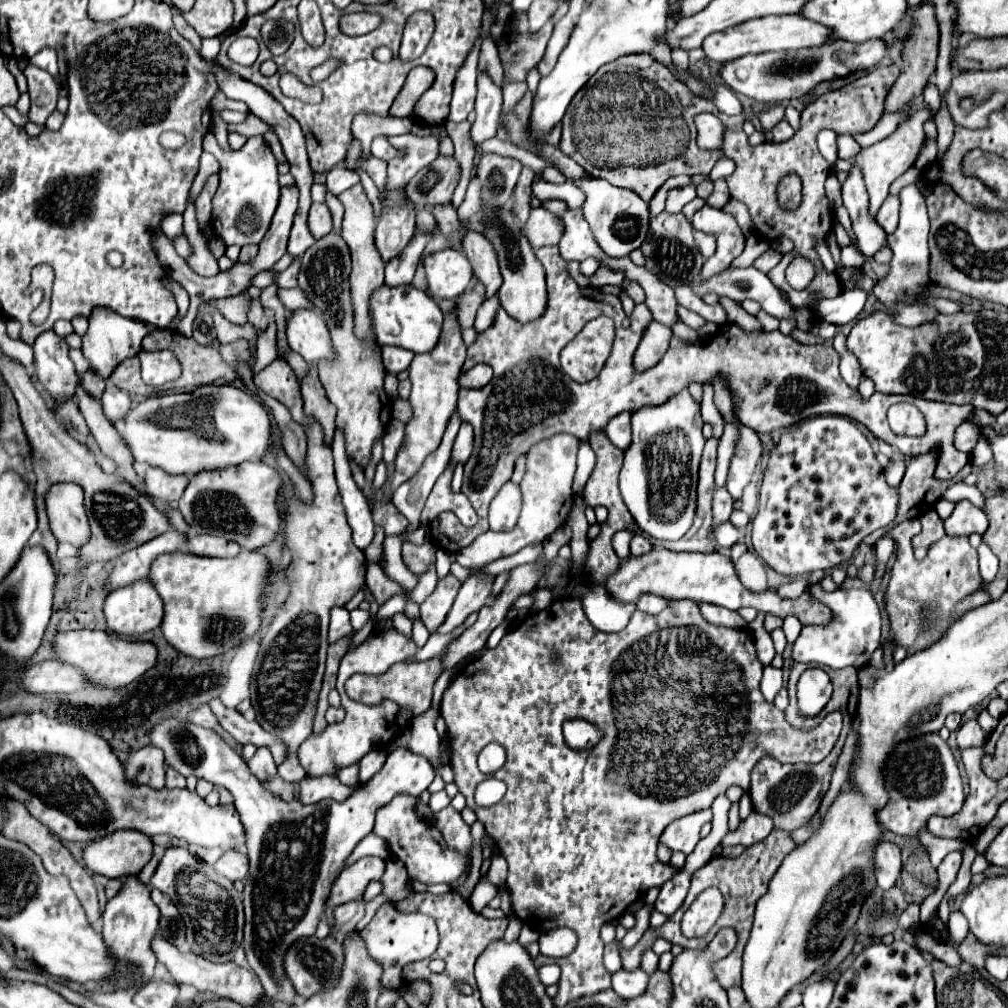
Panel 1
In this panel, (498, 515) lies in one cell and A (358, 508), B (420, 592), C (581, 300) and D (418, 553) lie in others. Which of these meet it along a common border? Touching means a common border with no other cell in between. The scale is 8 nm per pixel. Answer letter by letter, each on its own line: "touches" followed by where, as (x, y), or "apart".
A: apart
B: apart
C: touches (490, 502)
D: apart

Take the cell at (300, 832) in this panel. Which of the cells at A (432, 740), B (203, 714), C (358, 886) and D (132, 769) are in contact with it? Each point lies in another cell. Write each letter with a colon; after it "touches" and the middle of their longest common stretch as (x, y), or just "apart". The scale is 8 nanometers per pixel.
A: touches (411, 751)
B: touches (199, 725)
C: touches (331, 887)
D: touches (162, 753)

